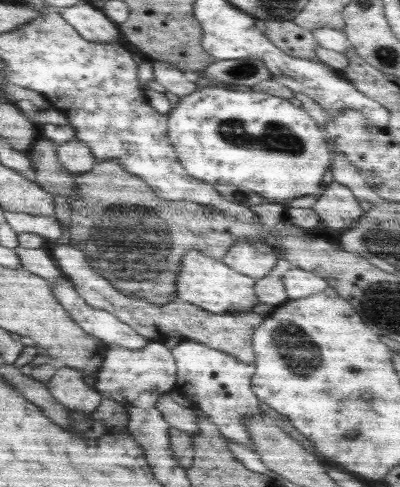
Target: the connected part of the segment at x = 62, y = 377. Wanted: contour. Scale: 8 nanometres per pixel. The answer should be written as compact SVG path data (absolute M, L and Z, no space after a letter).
M74 368L57 370L47 387L60 404L70 410L82 410L86 415L94 412L103 399L103 394L86 384L84 377Z

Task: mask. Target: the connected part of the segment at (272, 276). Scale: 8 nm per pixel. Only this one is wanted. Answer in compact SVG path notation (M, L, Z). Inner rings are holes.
M278 258L276 266L264 277L255 282L254 292L259 303L277 307L290 298L284 290L282 275L293 266L283 258Z

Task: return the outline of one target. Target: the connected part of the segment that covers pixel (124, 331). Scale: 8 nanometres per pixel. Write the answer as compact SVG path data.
M66 276L57 278L51 284L51 289L54 298L70 315L70 319L88 335L108 342L108 345L118 344L128 350L142 350L148 343L144 336L136 334L132 327L118 321L112 314L104 312L104 309L88 306Z

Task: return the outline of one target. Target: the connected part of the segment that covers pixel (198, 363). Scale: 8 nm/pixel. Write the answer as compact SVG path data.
M182 339L172 348L171 354L175 358L177 368L172 390L185 396L196 410L210 418L220 434L230 443L246 445L253 449L254 443L248 434L245 420L249 416L262 413L260 400L251 387L251 380L256 372L255 364L248 364L228 353L206 348L204 344L188 339Z

